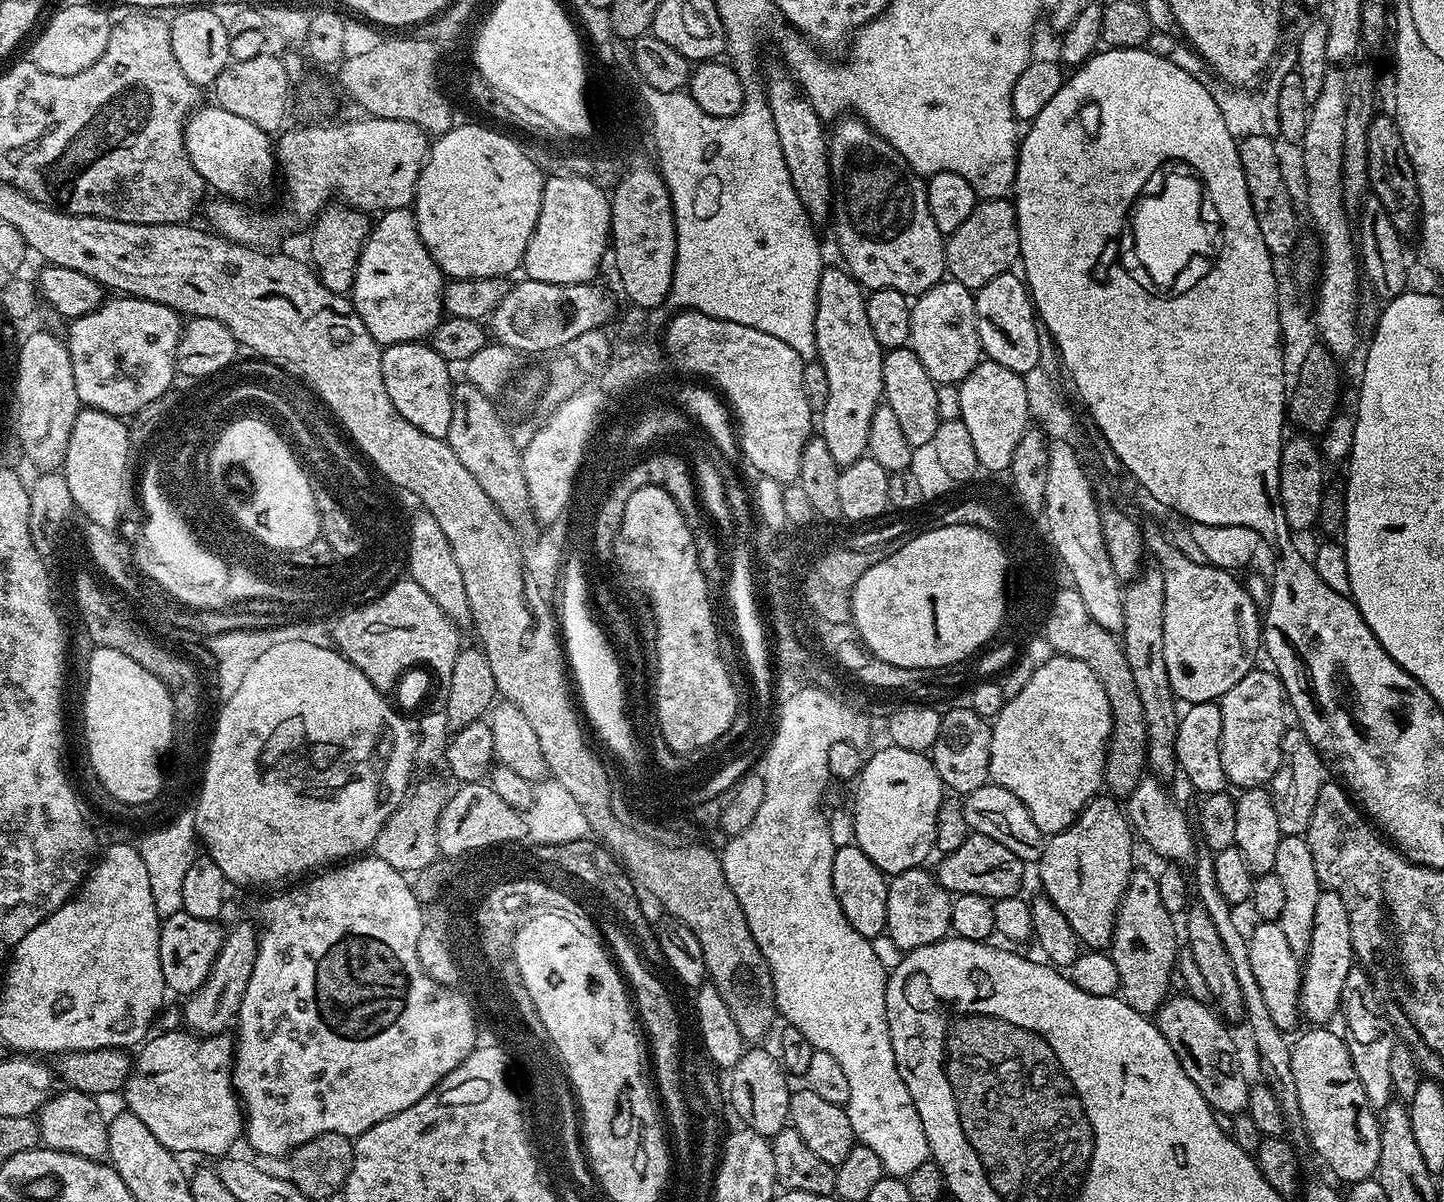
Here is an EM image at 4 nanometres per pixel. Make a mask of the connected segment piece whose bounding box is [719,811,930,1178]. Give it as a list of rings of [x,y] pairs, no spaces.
[[[823,811],[819,812],[816,816],[757,816],[754,818],[754,822],[750,822],[750,826],[746,826],[746,830],[742,830],[742,834],[731,837],[727,841],[728,845],[725,846],[724,852],[719,853],[720,866],[719,871],[722,873],[722,880],[728,883],[728,892],[738,898],[738,906],[742,906],[742,914],[746,914],[746,922],[750,926],[750,934],[754,934],[754,942],[758,942],[758,946],[762,950],[762,954],[766,958],[768,968],[772,971],[772,999],[776,1005],[777,1013],[781,1017],[784,1016],[789,1025],[798,1030],[802,1030],[802,1034],[806,1034],[808,1041],[812,1043],[813,1049],[817,1052],[825,1052],[830,1054],[831,1057],[838,1062],[838,1066],[842,1066],[842,1071],[846,1074],[846,1082],[850,1082],[850,1098],[846,1105],[848,1110],[848,1117],[850,1118],[850,1126],[852,1132],[855,1134],[859,1143],[870,1146],[870,1150],[874,1150],[874,1154],[878,1154],[878,1158],[882,1158],[882,1166],[884,1167],[885,1173],[890,1176],[897,1178],[906,1178],[914,1170],[918,1170],[918,1166],[922,1166],[930,1158],[928,1150],[928,1143],[926,1142],[926,1130],[922,1130],[922,1122],[918,1118],[918,1110],[914,1106],[914,1098],[910,1098],[910,1090],[906,1090],[906,1082],[902,1082],[902,1074],[898,1074],[898,1066],[894,1062],[894,1050],[892,1049],[892,1039],[890,1038],[890,1030],[888,1029],[888,1023],[886,1022],[886,982],[888,981],[888,972],[884,964],[880,961],[880,956],[876,953],[876,948],[871,939],[862,934],[858,934],[858,930],[854,930],[854,926],[850,926],[850,922],[846,922],[846,914],[842,914],[842,906],[838,906],[838,898],[834,894],[834,882],[832,881],[832,867],[834,866],[834,854],[838,847],[837,841],[832,841],[832,832],[828,829],[827,815]]]

